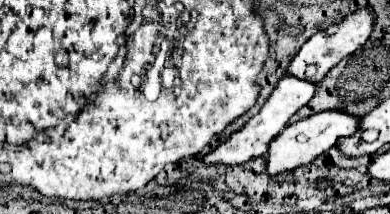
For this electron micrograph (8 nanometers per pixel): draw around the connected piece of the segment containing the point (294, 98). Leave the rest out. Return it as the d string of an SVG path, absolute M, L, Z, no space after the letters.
M284 76L274 92L270 94L270 98L266 100L266 104L262 106L262 110L250 118L250 122L240 130L240 132L234 132L230 136L228 142L222 142L216 150L212 150L208 156L204 156L204 162L206 164L242 164L254 156L264 156L266 150L270 148L270 142L286 128L288 120L302 108L306 106L314 94L318 92L318 84L316 82L304 82L300 78L294 78L294 76Z

